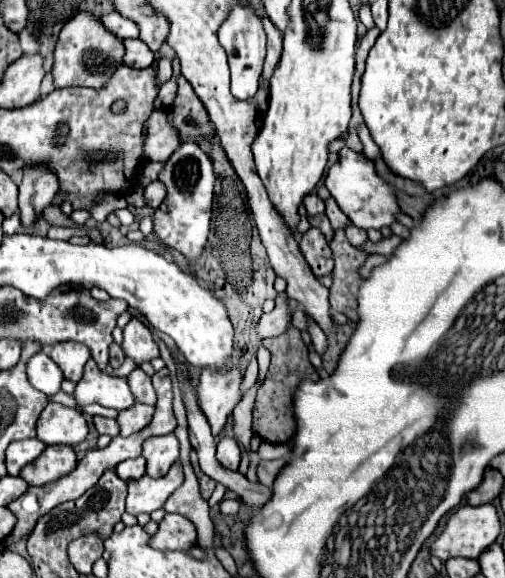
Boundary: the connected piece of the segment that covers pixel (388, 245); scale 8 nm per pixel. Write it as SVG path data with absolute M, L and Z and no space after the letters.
M390 235L390 237L384 237L382 241L378 241L378 243L372 243L370 239L360 247L364 253L380 253L380 255L392 255L392 251L396 249L396 245L400 243L400 237L396 237L396 235Z

